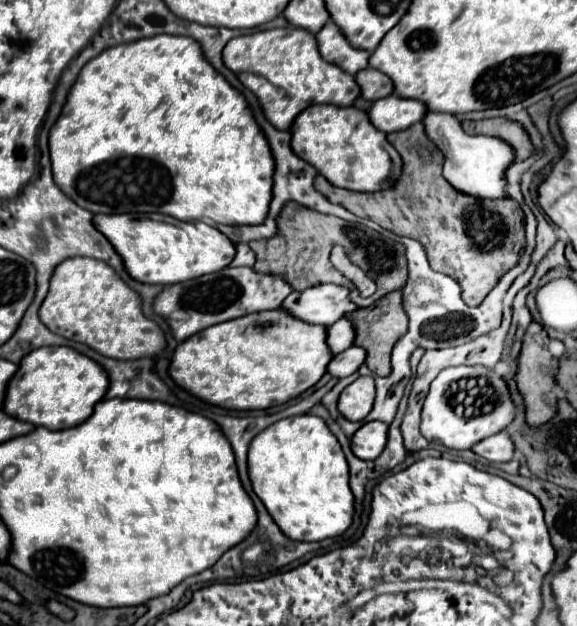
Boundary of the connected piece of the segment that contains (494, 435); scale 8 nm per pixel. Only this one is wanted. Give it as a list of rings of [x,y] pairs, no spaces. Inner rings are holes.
[[[483,365],[447,367],[431,383],[421,413],[421,433],[425,439],[439,441],[449,449],[473,449],[491,463],[507,463],[515,455],[515,445],[505,429],[515,421],[515,409],[517,405],[511,397],[509,385],[491,369]]]

